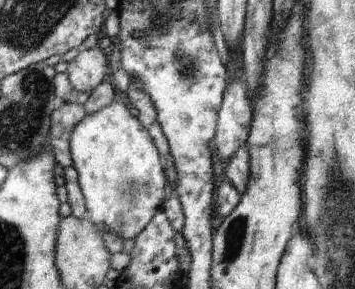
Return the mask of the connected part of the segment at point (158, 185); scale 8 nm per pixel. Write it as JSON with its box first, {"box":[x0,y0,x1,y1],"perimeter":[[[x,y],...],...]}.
{"box":[69,99,169,240],"perimeter":[[[115,99],[97,113],[86,113],[73,127],[69,143],[89,219],[100,231],[113,232],[123,240],[137,237],[162,210],[169,188],[164,159],[147,129]]]}

